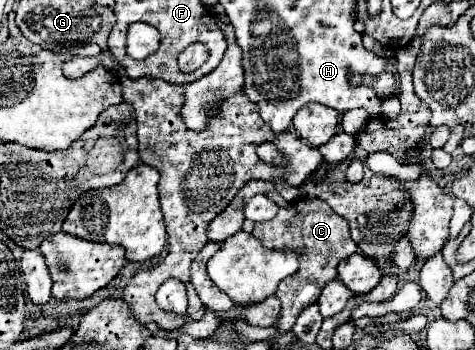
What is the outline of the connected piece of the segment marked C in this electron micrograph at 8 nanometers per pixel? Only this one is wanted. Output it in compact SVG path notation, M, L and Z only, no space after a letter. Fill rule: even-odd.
M315 197L299 199L295 203L289 203L287 207L279 207L279 213L271 221L255 223L252 234L267 248L285 250L285 247L297 247L301 251L301 265L297 273L283 279L275 291L275 296L281 301L281 315L275 327L281 333L291 331L297 315L307 305L317 301L327 281L337 279L339 261L359 251L359 245L355 245L355 241L349 235L347 221L341 215L337 215L325 201Z

